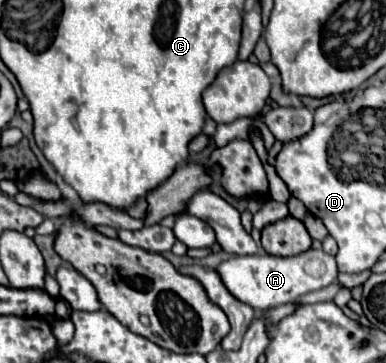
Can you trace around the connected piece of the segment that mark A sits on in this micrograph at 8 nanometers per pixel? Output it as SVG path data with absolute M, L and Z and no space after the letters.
M308 250L292 257L272 256L267 253L263 256L258 253L235 255L218 266L218 274L232 296L250 304L256 310L262 310L288 304L306 292L330 286L338 276L338 268L334 256L326 254L324 250Z

